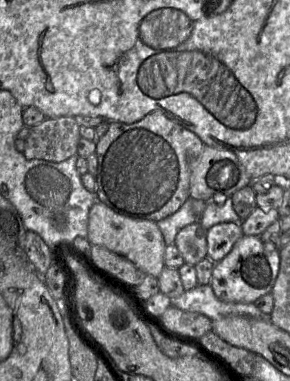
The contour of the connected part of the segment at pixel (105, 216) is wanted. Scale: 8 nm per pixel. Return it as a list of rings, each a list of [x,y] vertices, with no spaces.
[[[100,201],[96,202],[89,211],[86,239],[91,245],[103,246],[128,259],[145,275],[158,278],[165,267],[163,255],[167,245],[157,222],[120,215]]]

